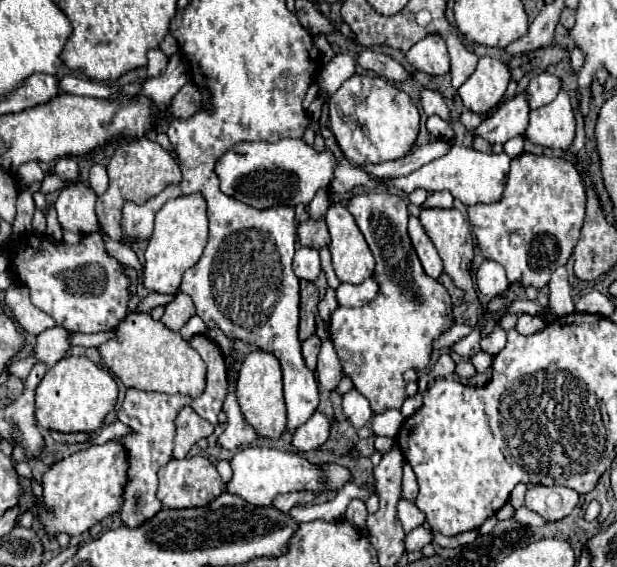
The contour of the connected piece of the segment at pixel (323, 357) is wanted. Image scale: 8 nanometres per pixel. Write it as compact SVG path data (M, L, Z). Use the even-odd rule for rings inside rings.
M324 341L322 349L320 349L320 357L318 357L318 381L320 385L326 385L328 391L334 391L342 379L342 365L340 365L340 357L332 345L332 341Z

